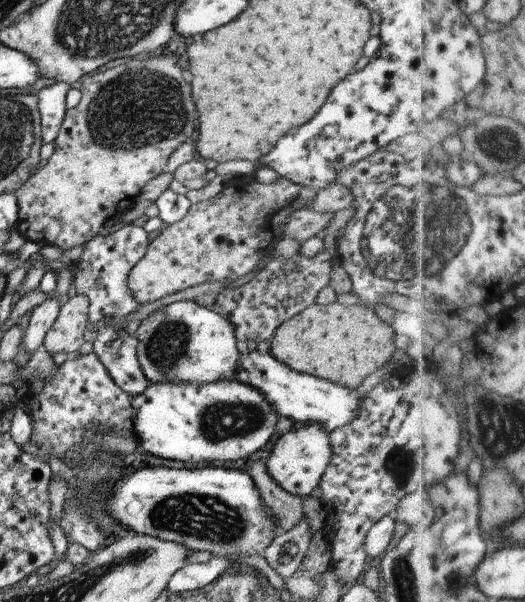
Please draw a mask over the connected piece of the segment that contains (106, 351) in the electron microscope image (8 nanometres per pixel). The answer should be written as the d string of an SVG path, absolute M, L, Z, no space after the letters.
M124 331L114 342L94 342L94 353L109 370L113 382L132 398L143 394L151 383L137 360L137 344L137 337Z

